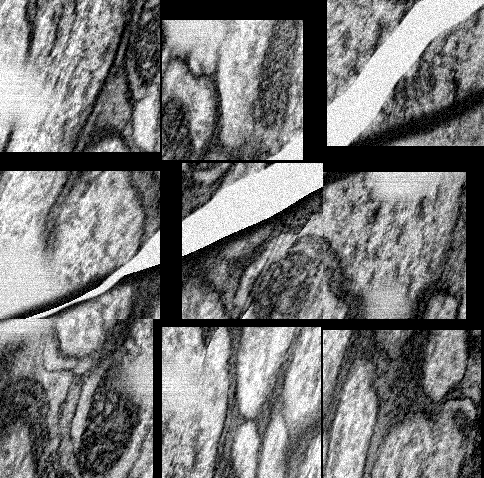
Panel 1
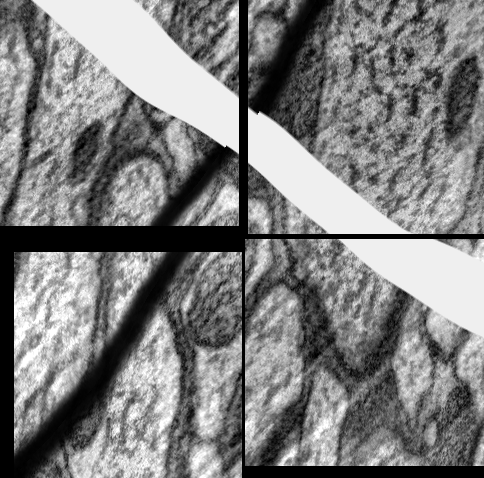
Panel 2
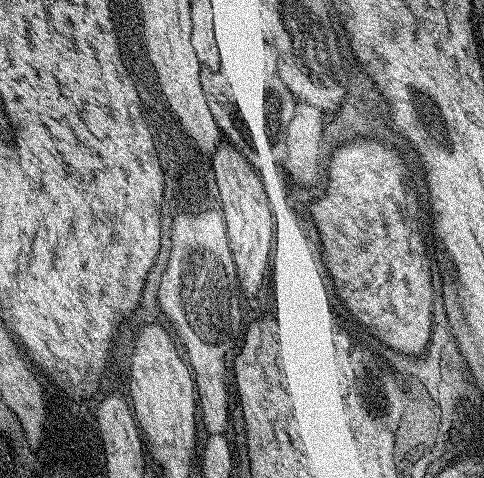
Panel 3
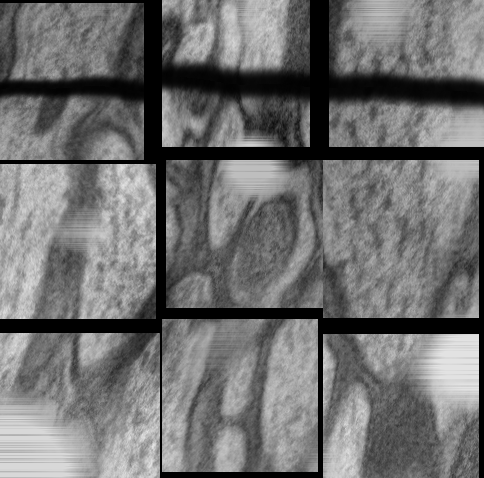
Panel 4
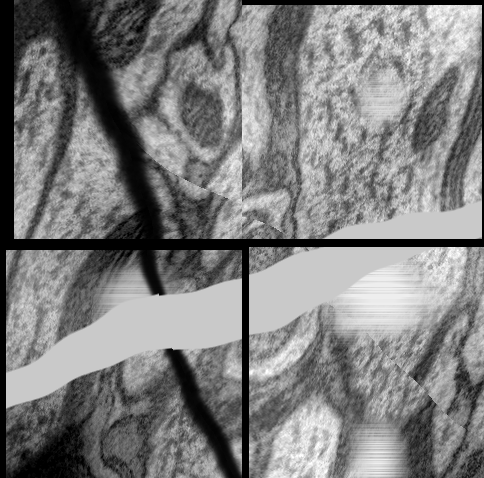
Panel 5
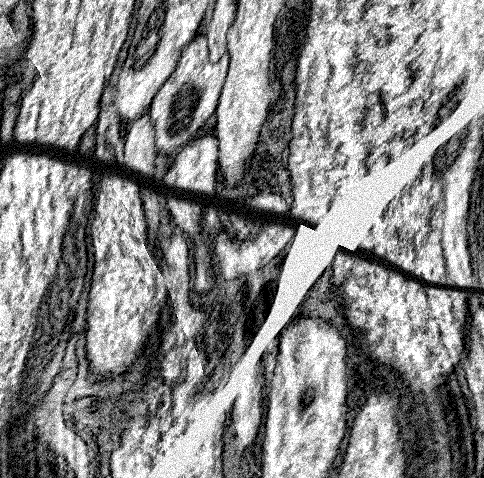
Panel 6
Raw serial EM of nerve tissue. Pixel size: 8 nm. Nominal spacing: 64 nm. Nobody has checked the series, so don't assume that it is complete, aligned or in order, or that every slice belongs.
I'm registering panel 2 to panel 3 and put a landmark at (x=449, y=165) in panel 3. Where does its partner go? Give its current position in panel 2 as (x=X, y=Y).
(x=74, y=192)

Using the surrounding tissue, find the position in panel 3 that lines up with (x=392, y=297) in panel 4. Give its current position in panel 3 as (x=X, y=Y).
(x=59, y=338)

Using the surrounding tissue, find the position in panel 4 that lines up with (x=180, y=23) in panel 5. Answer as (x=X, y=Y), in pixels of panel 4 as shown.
(x=198, y=54)

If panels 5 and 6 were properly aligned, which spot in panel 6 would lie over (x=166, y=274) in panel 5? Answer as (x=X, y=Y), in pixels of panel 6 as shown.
(x=148, y=236)

